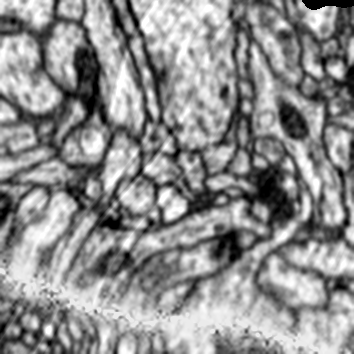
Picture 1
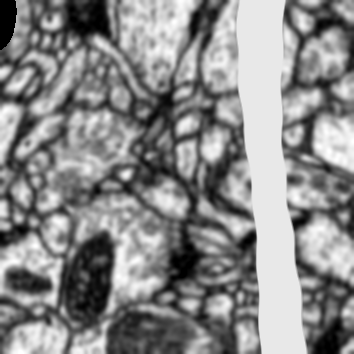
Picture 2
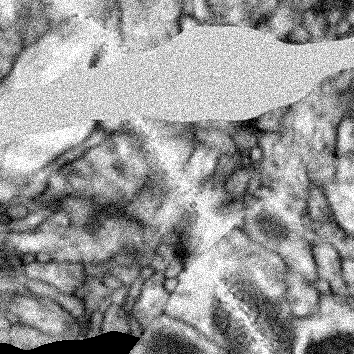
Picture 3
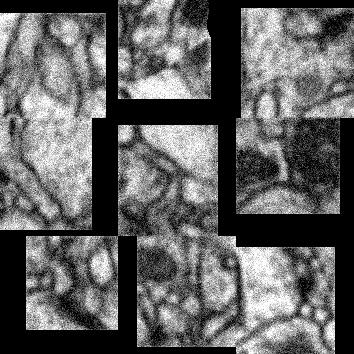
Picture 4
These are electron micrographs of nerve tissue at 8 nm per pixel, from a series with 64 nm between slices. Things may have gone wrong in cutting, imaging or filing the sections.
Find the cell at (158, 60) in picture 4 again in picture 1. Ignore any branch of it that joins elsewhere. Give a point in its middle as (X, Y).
(19, 138)

